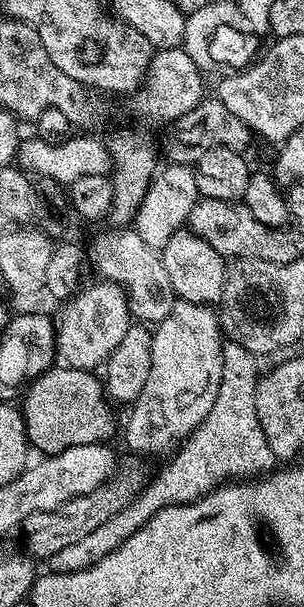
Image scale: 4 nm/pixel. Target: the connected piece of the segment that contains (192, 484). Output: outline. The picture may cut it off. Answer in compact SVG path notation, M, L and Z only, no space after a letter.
M226 343L223 348L222 380L217 400L201 425L184 439L173 457L157 474L148 481L144 491L129 505L117 512L116 516L101 524L94 532L83 536L75 544L63 548L49 560L54 573L66 575L70 571L81 571L115 551L133 532L143 527L161 508L191 503L203 498L216 486L227 479L255 478L270 473L277 459L257 419L256 355L235 343Z

